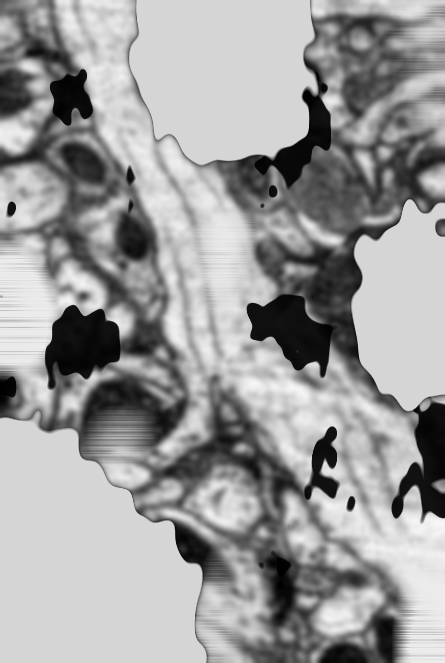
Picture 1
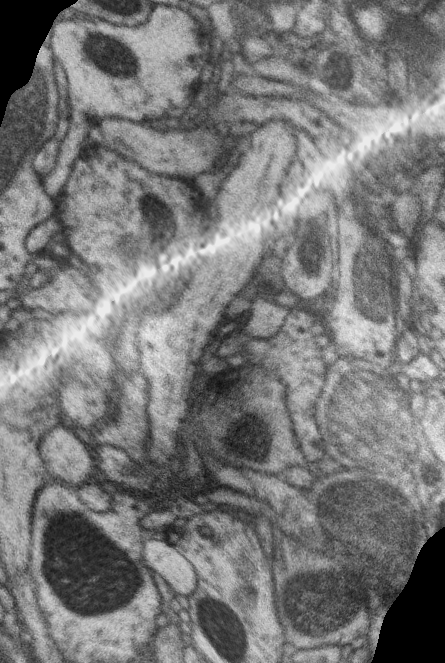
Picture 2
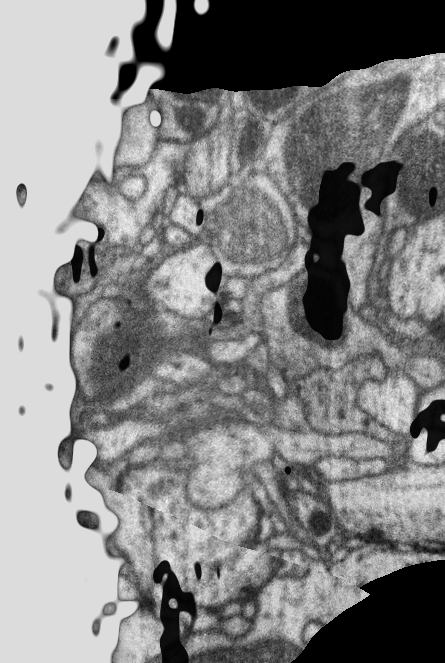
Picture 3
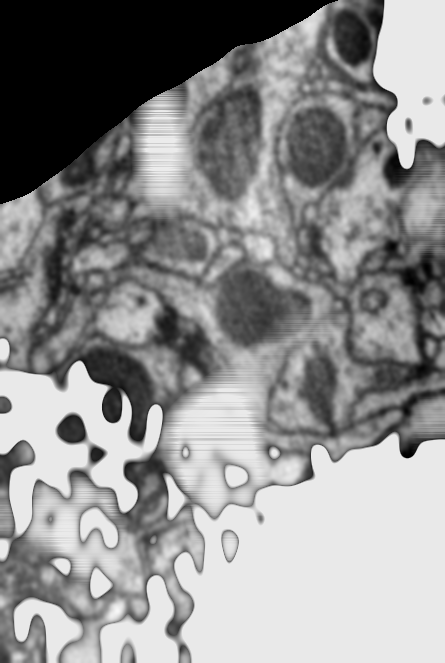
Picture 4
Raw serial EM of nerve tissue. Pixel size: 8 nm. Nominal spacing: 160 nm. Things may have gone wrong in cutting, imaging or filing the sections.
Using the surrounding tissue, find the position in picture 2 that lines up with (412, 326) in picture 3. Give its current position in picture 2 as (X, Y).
(194, 520)

